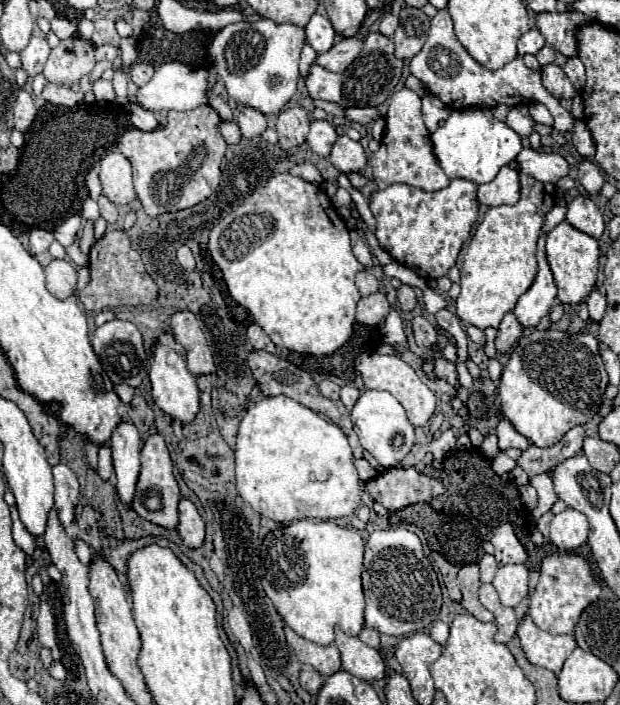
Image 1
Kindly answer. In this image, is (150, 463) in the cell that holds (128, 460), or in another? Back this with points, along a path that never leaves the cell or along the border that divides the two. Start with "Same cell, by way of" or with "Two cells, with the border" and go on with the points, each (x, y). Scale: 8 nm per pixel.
Two cells, with the border (131, 506), (131, 501), (133, 500), (137, 479), (140, 473), (140, 452), (142, 449), (143, 439)

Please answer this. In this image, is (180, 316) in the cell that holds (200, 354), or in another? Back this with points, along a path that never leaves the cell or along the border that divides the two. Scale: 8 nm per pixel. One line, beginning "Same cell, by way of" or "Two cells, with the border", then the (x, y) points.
Same cell, by way of (182, 337)

